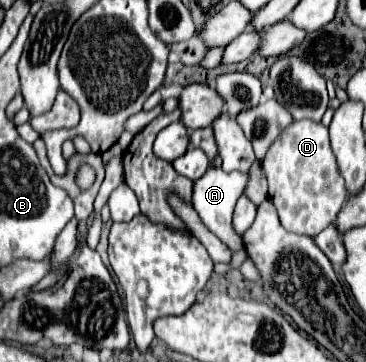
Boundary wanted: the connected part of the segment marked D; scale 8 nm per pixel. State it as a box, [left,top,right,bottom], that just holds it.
[262,120,346,236]

